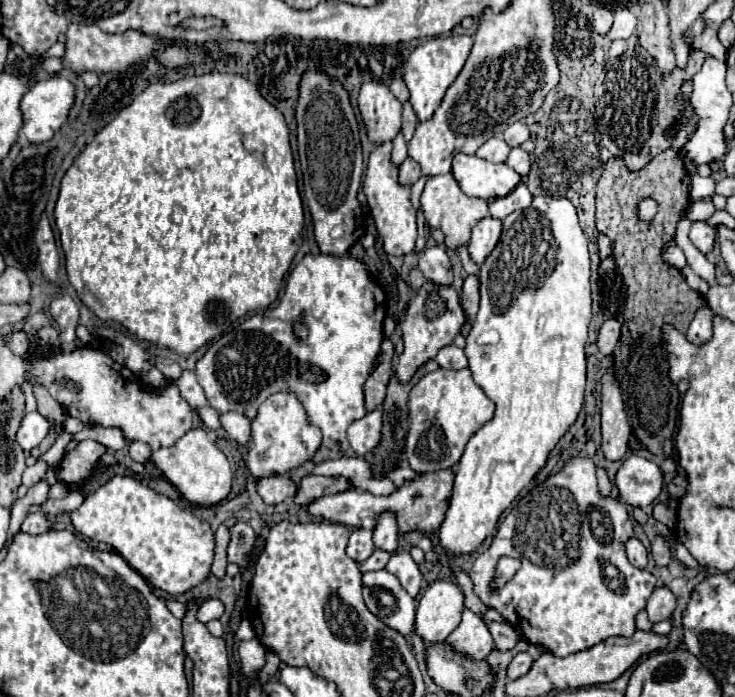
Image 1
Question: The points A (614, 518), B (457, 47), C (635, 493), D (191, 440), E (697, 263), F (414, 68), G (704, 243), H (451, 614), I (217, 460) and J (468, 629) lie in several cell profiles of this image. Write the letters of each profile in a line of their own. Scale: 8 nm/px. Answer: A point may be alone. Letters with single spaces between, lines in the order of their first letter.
A
B F
C
D I
E
G
H
J

